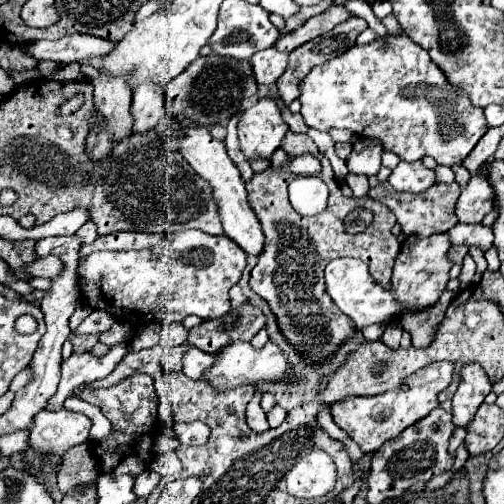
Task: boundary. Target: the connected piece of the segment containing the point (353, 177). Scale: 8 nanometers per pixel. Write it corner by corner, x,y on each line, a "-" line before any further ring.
348,174
346,178
346,184
352,188
352,194
354,196
358,196
358,198
362,198
362,196
368,196
368,190
370,190
370,186
368,186
368,178
366,176
358,176
358,174

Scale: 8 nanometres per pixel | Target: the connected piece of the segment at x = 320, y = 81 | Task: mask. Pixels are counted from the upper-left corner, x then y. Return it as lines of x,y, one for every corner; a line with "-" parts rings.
378,36
370,44
350,48
330,62
314,66
308,76
300,80
300,102
300,114
308,126
324,132
330,128
348,128
358,136
376,138
386,150
392,150
406,162
432,156
438,164
462,164
488,130
482,108
472,106
460,90
454,90
454,86
446,82
442,70
438,70
438,66
430,60
428,52
414,44
408,36

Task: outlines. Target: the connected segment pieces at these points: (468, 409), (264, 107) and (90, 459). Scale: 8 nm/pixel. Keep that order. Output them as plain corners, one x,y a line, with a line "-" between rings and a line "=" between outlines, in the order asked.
480,368
464,372
464,378
452,398
454,424
460,428
466,428
490,390
492,390
492,384
488,382
486,374
=
260,98
238,120
240,150
246,158
272,158
280,148
288,124
280,116
280,108
272,98
=
82,443
64,455
63,467
57,475
57,486
63,495
97,481
96,460
91,443

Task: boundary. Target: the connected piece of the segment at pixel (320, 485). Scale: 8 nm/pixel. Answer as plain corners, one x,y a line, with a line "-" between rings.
312,450
284,476
288,492
296,498
318,498
336,484
336,464
324,450

